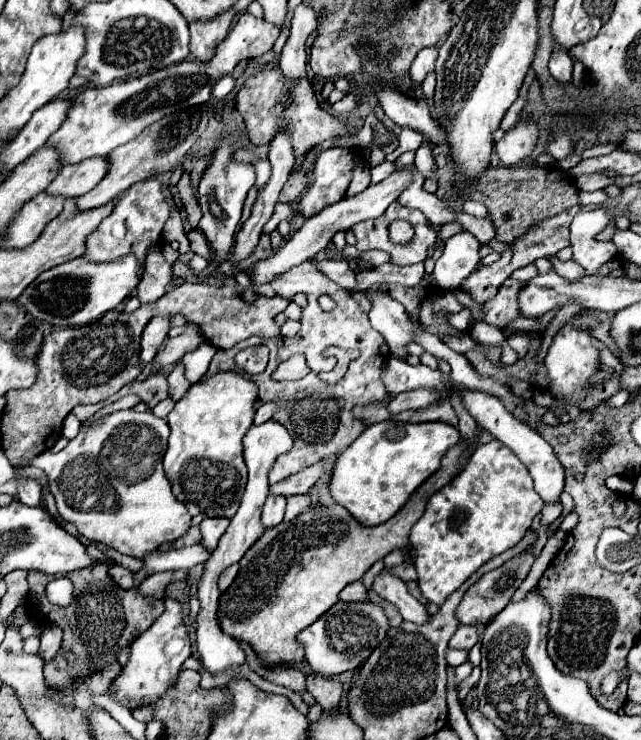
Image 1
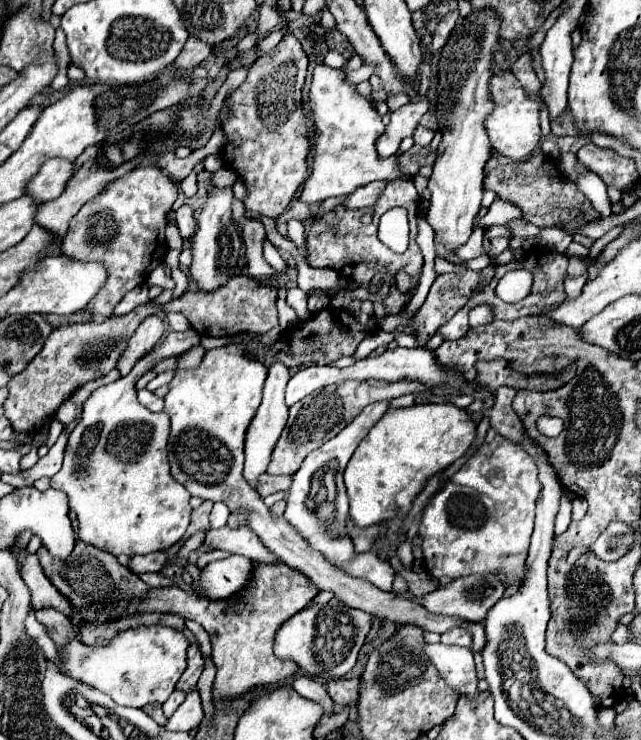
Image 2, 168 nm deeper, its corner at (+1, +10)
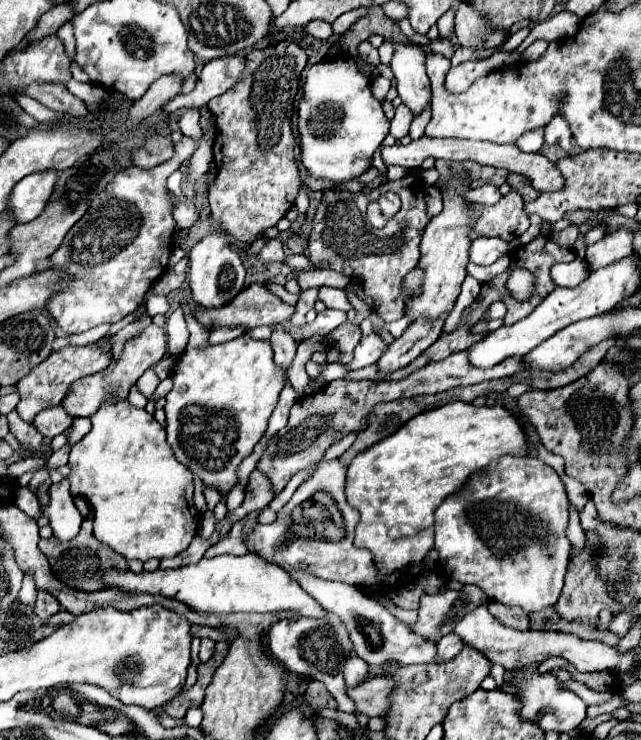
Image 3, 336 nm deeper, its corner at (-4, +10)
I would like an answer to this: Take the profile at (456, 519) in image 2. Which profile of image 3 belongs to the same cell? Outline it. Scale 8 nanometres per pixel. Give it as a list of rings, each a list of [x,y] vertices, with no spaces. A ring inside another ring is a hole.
[[[501,457],[499,463],[483,473],[477,473],[469,479],[469,483],[465,485],[465,489],[461,489],[461,493],[451,495],[445,503],[441,503],[435,511],[435,549],[439,551],[439,563],[441,567],[447,571],[445,575],[449,579],[457,579],[461,583],[471,583],[477,585],[485,591],[485,595],[491,601],[499,601],[503,605],[515,607],[519,605],[525,613],[535,613],[541,611],[545,607],[553,607],[561,595],[563,589],[563,579],[567,573],[567,565],[569,565],[569,555],[571,555],[571,543],[565,537],[565,529],[569,523],[569,501],[567,501],[567,493],[565,493],[565,485],[561,481],[561,477],[555,473],[553,467],[545,465],[541,459],[537,457]]]

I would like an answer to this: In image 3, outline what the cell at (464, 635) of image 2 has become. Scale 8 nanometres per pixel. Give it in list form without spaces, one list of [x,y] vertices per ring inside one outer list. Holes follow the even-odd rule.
[[[449,633],[449,635],[445,635],[445,637],[437,643],[437,657],[439,657],[441,661],[449,661],[449,659],[453,659],[461,649],[463,649],[461,637],[457,637],[455,633]]]

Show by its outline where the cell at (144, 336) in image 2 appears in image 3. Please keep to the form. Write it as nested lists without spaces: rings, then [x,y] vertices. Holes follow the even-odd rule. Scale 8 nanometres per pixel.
[[[149,325],[139,337],[133,337],[125,343],[125,349],[119,357],[117,363],[113,363],[113,367],[109,369],[103,369],[101,373],[93,373],[89,377],[81,377],[77,379],[77,383],[73,383],[69,387],[69,393],[67,397],[61,401],[63,409],[71,415],[71,417],[91,417],[99,407],[101,403],[105,401],[123,401],[127,399],[129,395],[129,389],[135,385],[135,381],[153,365],[157,365],[163,355],[167,351],[167,335],[165,335],[165,329],[163,327],[157,327],[157,325]]]

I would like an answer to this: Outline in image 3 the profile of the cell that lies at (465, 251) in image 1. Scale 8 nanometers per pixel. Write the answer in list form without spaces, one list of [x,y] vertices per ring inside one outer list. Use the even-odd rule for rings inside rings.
[[[479,237],[473,241],[469,251],[469,261],[475,265],[491,265],[499,257],[511,253],[511,245],[499,237]]]

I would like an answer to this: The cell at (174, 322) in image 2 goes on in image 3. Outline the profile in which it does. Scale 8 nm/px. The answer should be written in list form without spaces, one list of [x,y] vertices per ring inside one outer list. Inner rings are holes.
[[[151,295],[146,301],[147,313],[153,317],[157,314],[166,313],[168,310],[168,301],[166,296],[163,295]]]

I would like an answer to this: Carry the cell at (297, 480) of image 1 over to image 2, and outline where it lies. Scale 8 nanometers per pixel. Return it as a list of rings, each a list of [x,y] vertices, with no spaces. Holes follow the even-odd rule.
[[[264,473],[260,479],[260,495],[266,497],[266,495],[272,495],[276,491],[288,491],[290,485],[292,485],[292,475],[268,475]]]

